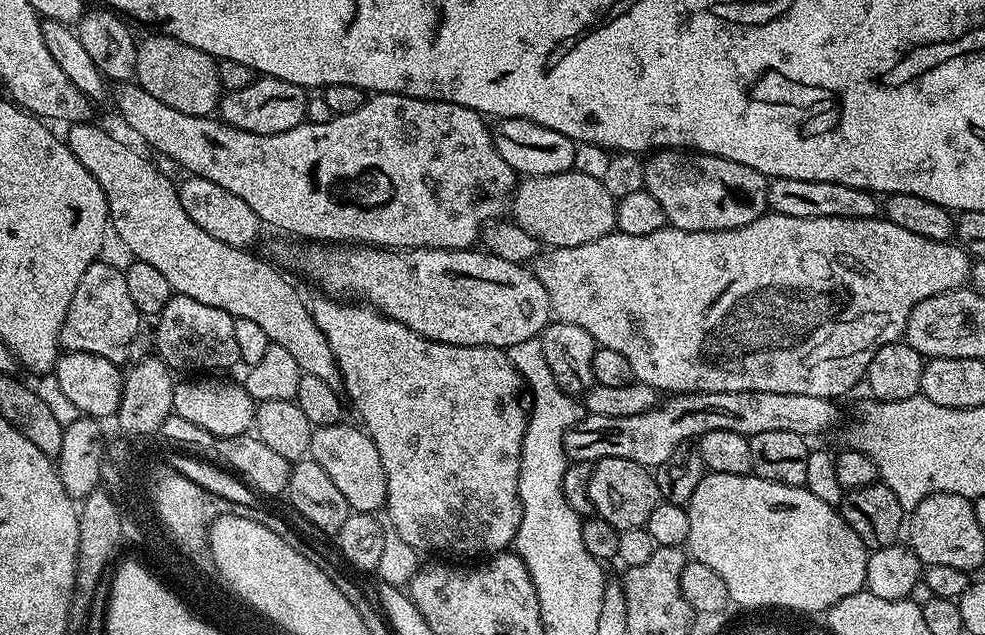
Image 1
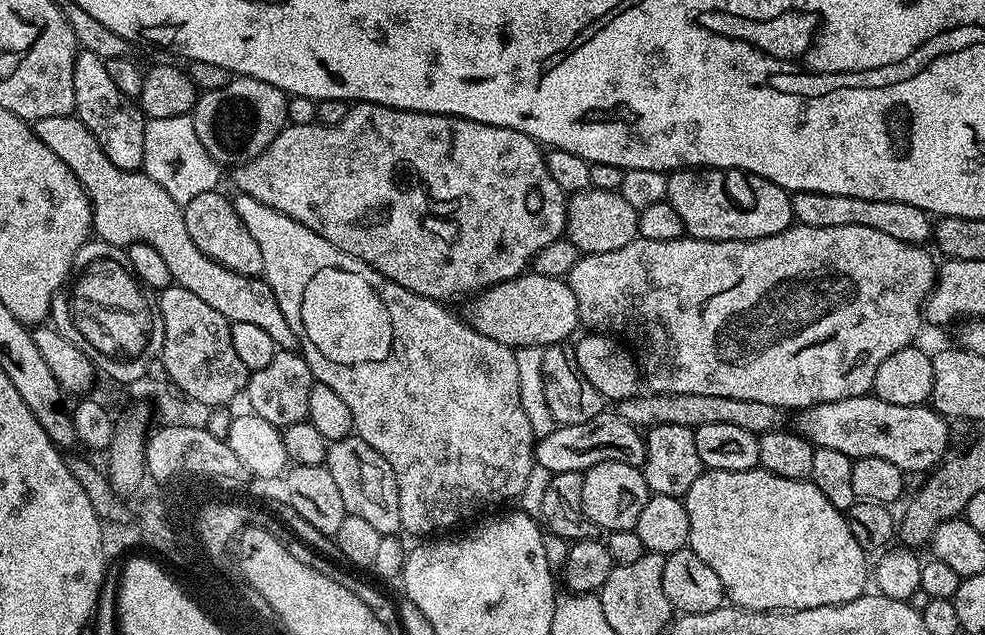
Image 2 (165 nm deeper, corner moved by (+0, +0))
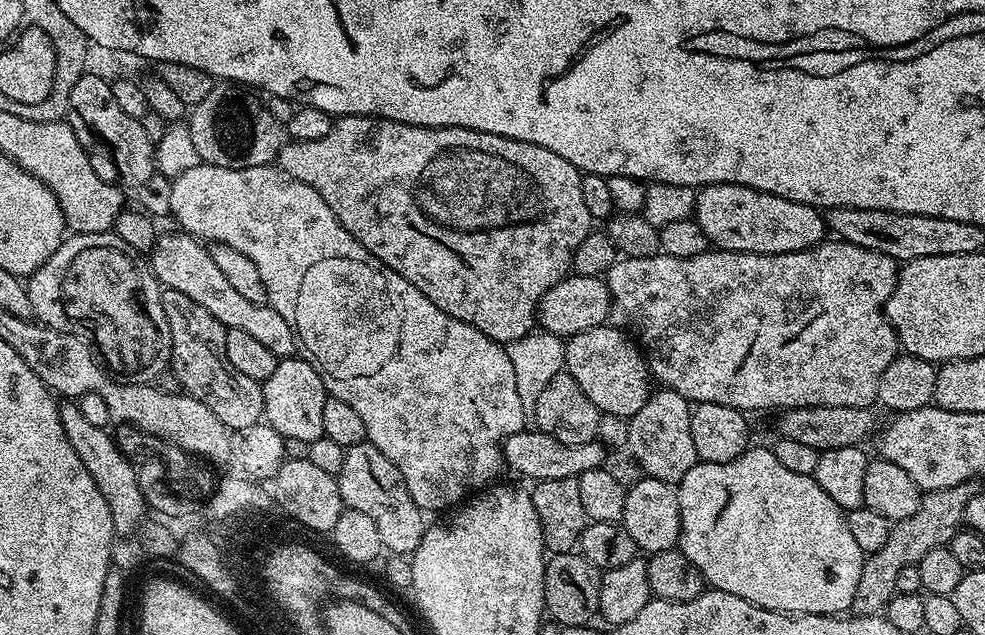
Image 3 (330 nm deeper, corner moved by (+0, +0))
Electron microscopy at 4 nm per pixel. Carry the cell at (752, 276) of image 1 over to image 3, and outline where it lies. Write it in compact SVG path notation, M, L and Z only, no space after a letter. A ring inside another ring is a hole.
M828 238L823 242L814 245L813 248L806 250L798 250L790 254L770 254L769 256L759 256L753 252L722 252L719 250L709 250L702 254L696 254L694 258L670 258L666 255L651 256L650 258L634 258L633 256L624 256L618 258L610 266L610 270L606 274L606 283L608 293L612 299L612 310L610 320L615 327L621 330L627 330L631 339L635 341L644 359L647 363L649 373L653 377L656 376L661 381L663 387L668 388L672 392L682 394L682 398L686 398L690 402L696 404L721 404L722 406L730 406L737 408L739 412L745 414L753 414L759 408L776 408L775 410L787 410L790 408L813 408L821 404L822 406L854 406L855 408L872 408L877 403L876 395L878 394L878 382L882 378L882 370L886 370L886 366L890 366L890 362L894 362L898 355L898 341L896 332L892 329L892 324L888 317L884 315L884 307L890 298L890 294L894 294L894 286L896 285L896 277L898 275L898 262L894 258L890 258L886 254L878 254L874 250L866 250L862 246L854 246L850 242L839 238Z

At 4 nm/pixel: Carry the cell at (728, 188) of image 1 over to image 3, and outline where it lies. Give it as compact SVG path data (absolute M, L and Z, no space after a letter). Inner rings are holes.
M708 184L699 189L694 218L702 226L709 245L722 252L753 252L759 256L790 254L813 248L826 236L826 220L821 209L741 184Z

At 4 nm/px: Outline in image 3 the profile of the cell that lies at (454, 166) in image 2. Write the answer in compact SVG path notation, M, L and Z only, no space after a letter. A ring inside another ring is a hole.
M341 116L333 123L330 134L325 134L315 142L288 140L280 149L278 167L287 179L297 180L318 190L322 202L326 202L326 206L334 210L342 227L366 251L374 254L378 262L390 266L390 270L402 274L406 282L422 290L422 294L426 294L426 298L430 298L430 302L434 302L438 310L474 326L474 330L486 334L486 338L505 346L527 336L537 327L540 299L546 294L546 290L550 290L572 272L574 252L578 250L578 246L582 246L582 238L586 238L594 228L590 210L586 210L586 202L582 199L582 173L579 168L575 168L566 158L554 154L554 150L469 128L427 128L387 120L381 116Z

